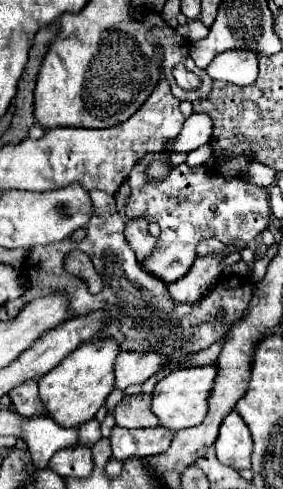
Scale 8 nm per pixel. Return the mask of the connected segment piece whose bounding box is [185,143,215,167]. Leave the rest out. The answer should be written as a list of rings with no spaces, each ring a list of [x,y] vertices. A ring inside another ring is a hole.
[[[209,143],[209,145],[203,145],[203,147],[199,147],[199,149],[195,149],[193,153],[189,153],[185,163],[191,165],[191,167],[195,167],[195,165],[203,165],[203,163],[207,163],[209,159],[215,159],[215,153],[213,153],[211,143]]]

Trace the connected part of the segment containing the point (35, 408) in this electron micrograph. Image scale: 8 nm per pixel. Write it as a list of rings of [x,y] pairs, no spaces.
[[[29,379],[23,385],[17,385],[15,389],[9,391],[13,409],[23,415],[23,417],[33,417],[33,415],[47,415],[45,405],[41,403],[37,395],[37,381]]]

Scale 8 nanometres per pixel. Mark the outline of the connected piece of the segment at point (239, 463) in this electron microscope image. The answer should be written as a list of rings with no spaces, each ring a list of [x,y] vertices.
[[[231,411],[219,429],[219,437],[215,441],[217,459],[237,471],[251,467],[251,451],[253,439],[249,437],[249,429],[245,421],[241,421],[237,411]]]

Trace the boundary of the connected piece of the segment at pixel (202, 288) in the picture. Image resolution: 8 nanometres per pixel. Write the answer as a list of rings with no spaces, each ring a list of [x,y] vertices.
[[[235,241],[233,245],[227,245],[225,253],[213,253],[207,257],[197,257],[197,261],[193,263],[193,267],[189,269],[189,273],[173,283],[167,283],[169,295],[173,299],[173,303],[197,303],[209,289],[215,287],[219,273],[223,271],[221,267],[221,259],[231,253],[233,249],[243,249],[245,243]]]

